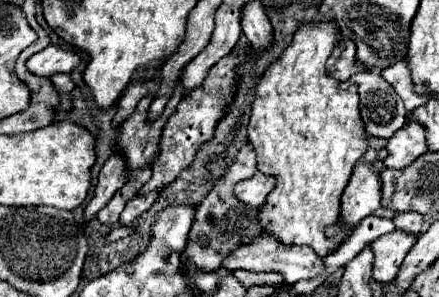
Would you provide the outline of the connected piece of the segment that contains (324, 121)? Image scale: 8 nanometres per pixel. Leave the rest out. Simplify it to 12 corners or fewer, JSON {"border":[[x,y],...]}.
{"border":[[333,22],[301,26],[247,126],[277,180],[257,216],[321,258],[347,238],[367,150],[357,86],[325,74]]}

